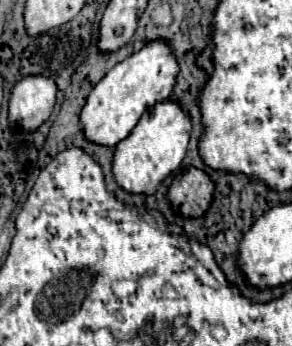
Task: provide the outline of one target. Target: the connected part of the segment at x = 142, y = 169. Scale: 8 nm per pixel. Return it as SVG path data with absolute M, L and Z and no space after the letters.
M166 99L144 111L132 133L116 145L114 177L130 193L154 193L158 185L180 167L192 131L192 119L178 101Z

